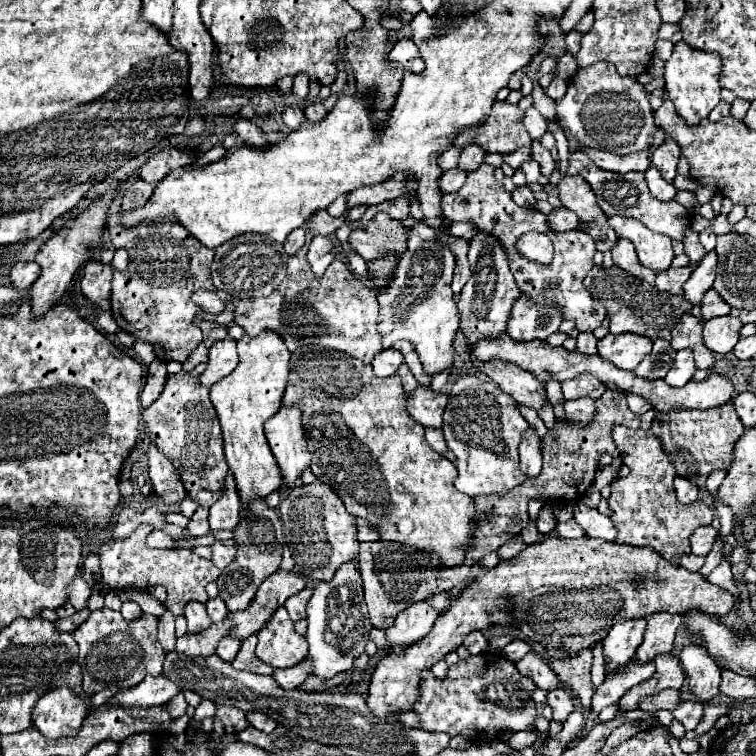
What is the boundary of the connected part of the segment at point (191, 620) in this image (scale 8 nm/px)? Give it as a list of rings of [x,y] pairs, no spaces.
[[[190,601],[184,609],[184,617],[188,621],[188,633],[198,633],[198,631],[204,631],[206,627],[212,625],[208,613],[206,613],[206,607],[204,603],[196,603],[196,601]]]

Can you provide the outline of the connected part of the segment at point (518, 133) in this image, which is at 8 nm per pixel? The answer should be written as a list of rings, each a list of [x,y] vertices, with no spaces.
[[[496,99],[490,117],[484,123],[458,133],[454,145],[466,147],[470,143],[476,143],[486,153],[502,153],[502,155],[512,153],[520,147],[530,147],[532,139],[520,123],[522,115],[524,111],[520,111],[516,105]]]

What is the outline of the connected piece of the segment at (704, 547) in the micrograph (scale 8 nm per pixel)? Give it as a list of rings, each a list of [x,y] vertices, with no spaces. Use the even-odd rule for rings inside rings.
[[[708,525],[708,527],[698,527],[698,529],[692,533],[692,539],[690,539],[690,543],[692,543],[692,553],[694,553],[694,555],[708,555],[708,551],[712,549],[712,543],[714,543],[716,535],[718,535],[718,531],[716,531],[712,525]]]

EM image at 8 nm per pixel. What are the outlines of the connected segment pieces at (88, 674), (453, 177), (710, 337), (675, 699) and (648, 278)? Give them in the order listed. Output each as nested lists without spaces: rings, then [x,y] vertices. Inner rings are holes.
[[[110,609],[92,611],[90,617],[74,631],[74,641],[80,647],[78,663],[84,675],[84,693],[94,695],[100,691],[128,689],[138,685],[146,675],[158,677],[162,673],[164,649],[156,639],[158,617],[140,615],[138,619],[126,621],[120,613]]]
[[[450,169],[450,171],[444,171],[442,177],[440,177],[440,187],[442,187],[442,193],[454,193],[458,191],[464,181],[468,177],[468,171],[462,171],[462,169]]]
[[[732,315],[714,317],[704,323],[704,345],[716,353],[732,351],[740,339],[742,323]]]
[[[666,689],[662,695],[654,699],[644,699],[640,709],[642,711],[654,711],[654,709],[670,709],[674,711],[682,703],[682,691],[678,689]]]
[[[620,239],[620,241],[616,243],[616,247],[612,249],[612,257],[614,257],[614,265],[618,265],[618,267],[622,267],[624,271],[634,273],[638,279],[654,285],[656,271],[644,267],[644,265],[638,261],[636,251],[634,251],[634,245],[632,245],[628,239]]]

